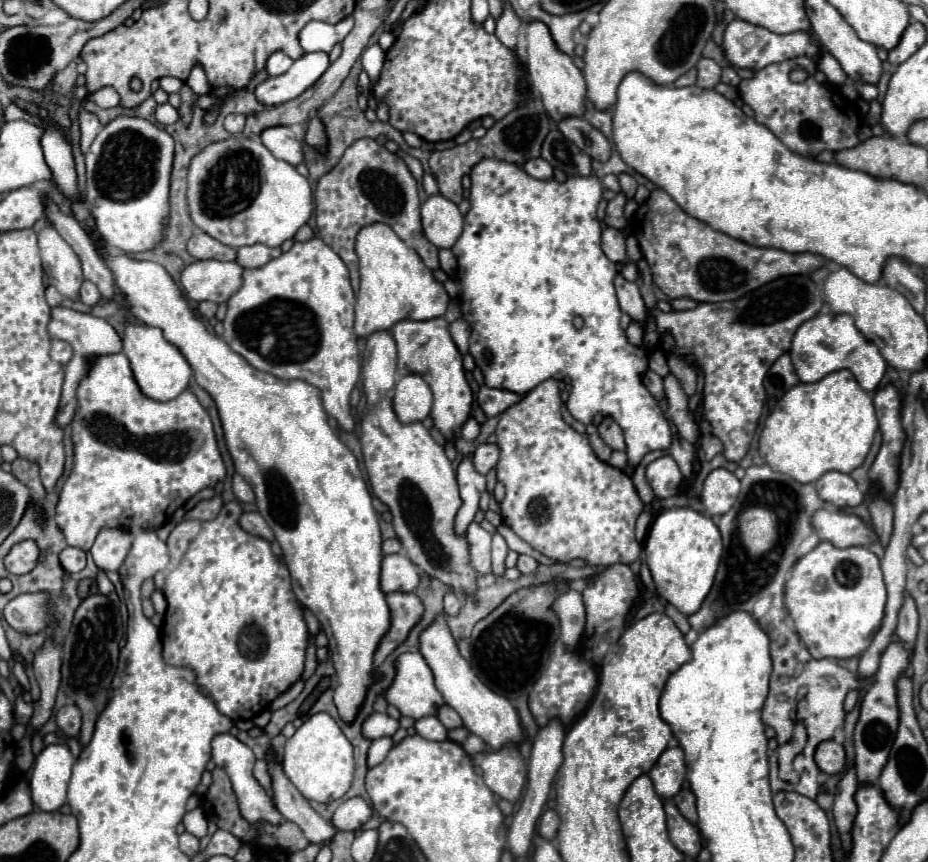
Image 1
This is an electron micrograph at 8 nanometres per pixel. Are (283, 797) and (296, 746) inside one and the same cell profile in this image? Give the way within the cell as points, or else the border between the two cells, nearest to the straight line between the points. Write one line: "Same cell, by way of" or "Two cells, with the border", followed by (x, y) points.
Two cells, with the border (281, 765), (290, 782), (309, 801)

